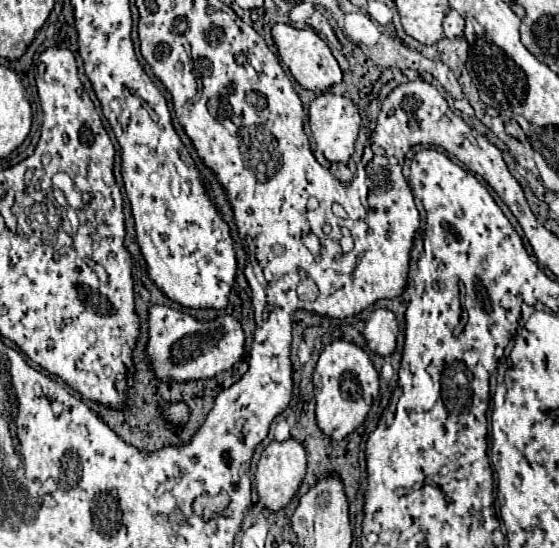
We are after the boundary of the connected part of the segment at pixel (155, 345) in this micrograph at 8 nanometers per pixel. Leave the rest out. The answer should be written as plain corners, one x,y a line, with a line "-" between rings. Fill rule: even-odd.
165,305
149,309
149,345
147,355
159,379
189,381
231,369
245,353
245,333
237,317
219,315
211,321
199,321
189,313
175,311

